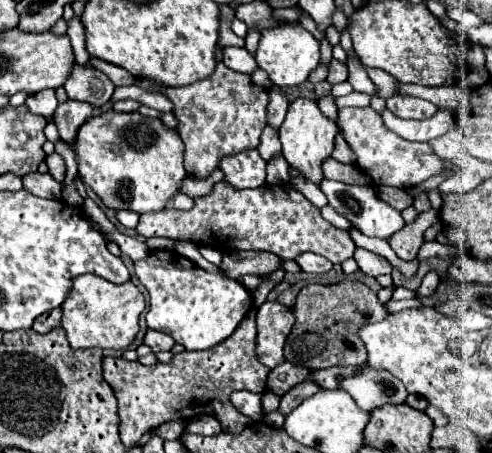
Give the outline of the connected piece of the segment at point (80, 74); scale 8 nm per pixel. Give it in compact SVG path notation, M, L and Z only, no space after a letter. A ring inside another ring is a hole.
M74 64L74 70L68 76L64 88L68 92L68 98L88 102L96 108L106 104L114 94L114 84L104 72L92 66L78 66L78 64Z

